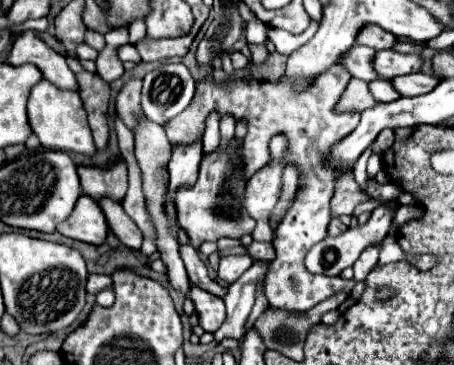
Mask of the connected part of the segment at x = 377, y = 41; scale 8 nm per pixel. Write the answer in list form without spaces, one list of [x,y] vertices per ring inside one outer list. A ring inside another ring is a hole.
[[[365,24],[357,34],[357,44],[371,46],[375,50],[389,50],[395,44],[395,34],[379,28],[377,24]]]

